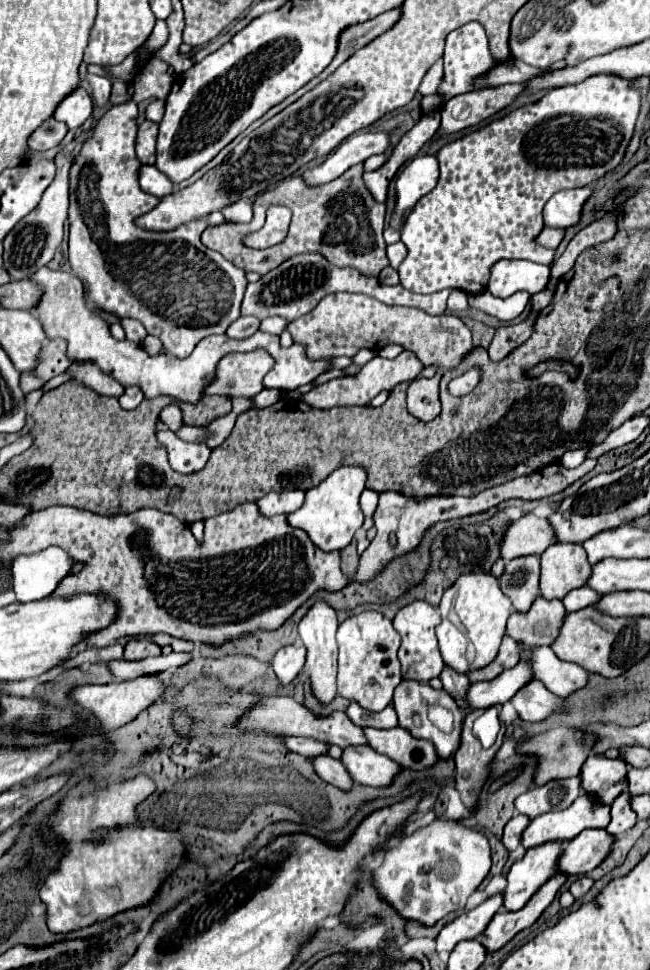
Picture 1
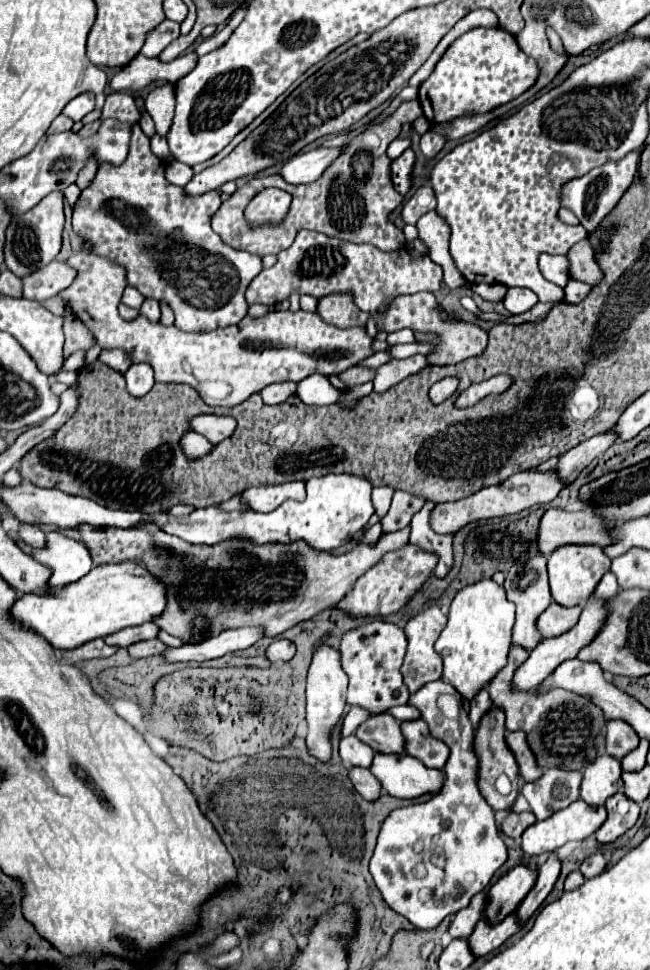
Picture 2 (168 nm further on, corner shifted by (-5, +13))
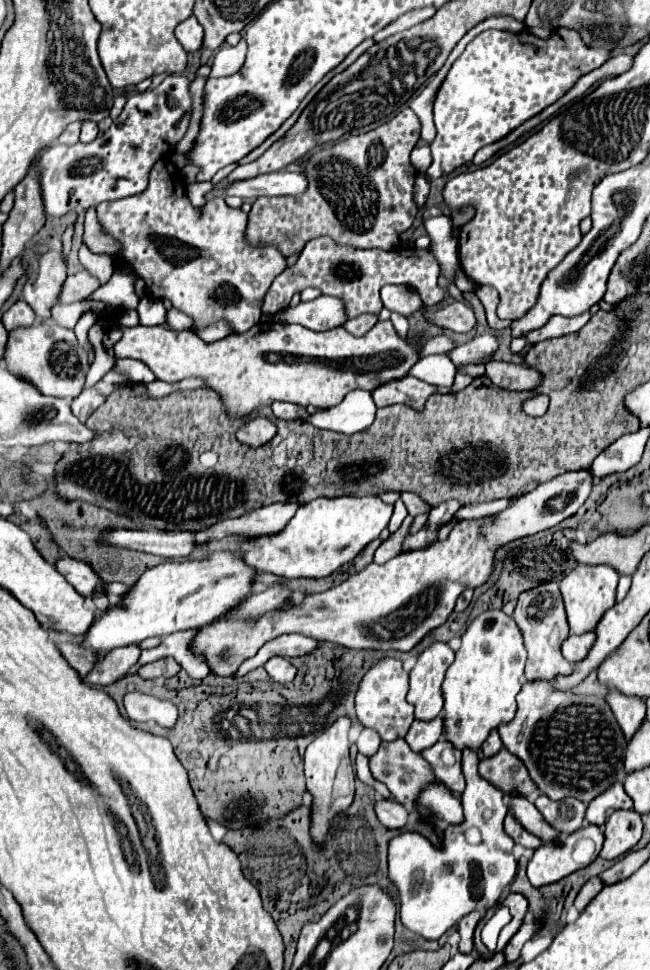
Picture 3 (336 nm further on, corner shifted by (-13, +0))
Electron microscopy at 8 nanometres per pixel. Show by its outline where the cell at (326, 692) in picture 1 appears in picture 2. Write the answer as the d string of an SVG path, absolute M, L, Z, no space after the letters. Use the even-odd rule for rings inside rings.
M320 645L318 651L314 653L314 659L308 671L308 685L306 685L306 723L308 723L306 747L308 747L308 753L322 763L328 763L332 757L330 735L338 727L344 715L346 691L348 691L348 677L342 669L340 653L328 645Z

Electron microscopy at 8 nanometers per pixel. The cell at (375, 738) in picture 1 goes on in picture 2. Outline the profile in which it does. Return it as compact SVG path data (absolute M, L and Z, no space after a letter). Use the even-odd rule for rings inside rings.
M422 719L402 723L402 733L406 737L406 753L408 755L420 759L428 767L444 769L450 749L446 747L444 741L440 741L438 737L434 737L428 731L428 725Z

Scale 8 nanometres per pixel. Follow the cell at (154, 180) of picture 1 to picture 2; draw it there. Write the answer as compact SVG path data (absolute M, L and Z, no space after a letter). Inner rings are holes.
M170 161L170 163L166 165L166 179L168 179L172 185L184 187L192 177L194 177L192 167L188 167L188 165L180 163L180 161Z

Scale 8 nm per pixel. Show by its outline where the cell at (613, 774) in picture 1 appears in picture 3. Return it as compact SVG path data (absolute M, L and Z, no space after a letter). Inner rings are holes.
M616 782L616 784L612 784L608 790L604 790L600 796L596 796L596 798L588 804L586 820L588 820L590 824L602 826L614 810L630 810L630 808L632 808L630 796L626 794L624 786L622 786L620 782Z

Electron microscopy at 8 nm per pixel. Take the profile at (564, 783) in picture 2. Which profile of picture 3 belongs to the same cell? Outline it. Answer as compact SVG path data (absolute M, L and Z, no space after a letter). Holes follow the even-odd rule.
M540 794L534 806L540 810L544 820L558 830L560 834L574 832L584 822L586 804L578 798L564 798L564 800L550 800L546 794Z

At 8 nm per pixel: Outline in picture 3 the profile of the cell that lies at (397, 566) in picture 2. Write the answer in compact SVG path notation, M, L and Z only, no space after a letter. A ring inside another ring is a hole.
M588 468L564 472L554 480L540 484L536 490L520 496L506 510L494 514L492 520L488 520L488 516L480 520L462 520L450 532L448 540L438 540L422 550L400 552L382 566L372 562L362 572L352 572L342 584L320 594L310 594L288 610L266 612L256 622L226 620L206 626L196 636L194 650L206 656L214 674L220 666L220 652L232 652L232 660L228 662L240 666L244 658L258 652L260 644L288 632L298 632L318 642L326 640L356 650L372 648L408 652L430 630L446 622L454 610L456 598L464 588L476 588L488 580L498 546L552 528L564 518L576 514L576 510L590 496L592 486L594 476Z

